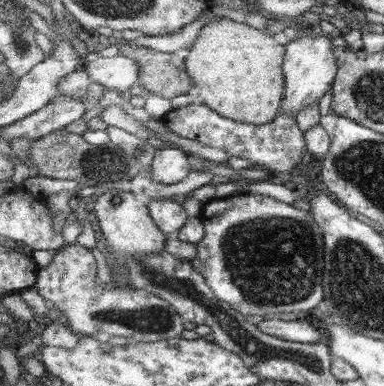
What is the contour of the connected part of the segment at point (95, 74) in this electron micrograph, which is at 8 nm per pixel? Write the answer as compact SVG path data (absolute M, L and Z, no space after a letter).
M124 55L98 57L82 66L94 78L110 90L127 96L128 91L140 77L138 60Z

